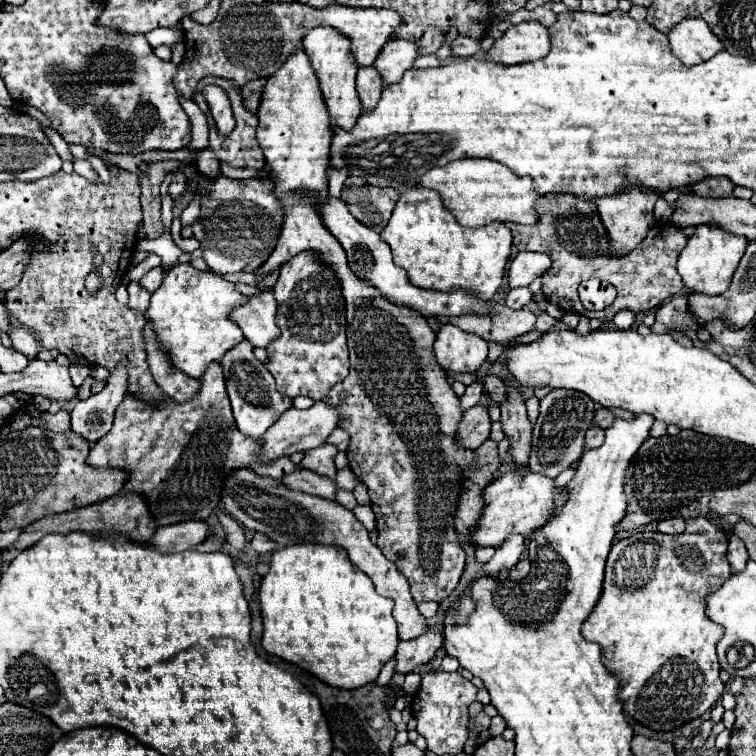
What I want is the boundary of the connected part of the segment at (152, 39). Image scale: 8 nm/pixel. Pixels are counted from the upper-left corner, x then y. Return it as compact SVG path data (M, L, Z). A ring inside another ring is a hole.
M157 28L157 30L151 30L149 34L145 34L145 38L147 38L151 48L157 48L161 44L171 46L173 42L181 40L181 32L175 30L175 28Z

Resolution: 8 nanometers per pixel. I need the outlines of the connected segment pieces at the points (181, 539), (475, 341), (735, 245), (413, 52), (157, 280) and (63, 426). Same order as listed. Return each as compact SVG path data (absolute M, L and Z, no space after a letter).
M189 520L189 522L157 528L149 544L155 544L159 552L183 552L201 544L207 538L207 534L209 534L209 526L205 522Z
M453 324L441 326L435 340L435 360L447 378L463 372L477 372L487 360L487 342L475 334L463 332Z
M703 224L695 228L695 234L687 240L687 246L683 248L679 262L677 262L677 272L681 274L685 288L689 292L703 292L703 294L721 294L729 288L731 276L747 248L749 240L745 236L729 234L717 224Z
M389 40L373 66L379 72L383 86L397 84L403 78L403 74L413 66L415 58L417 58L417 42Z
M157 266L157 268L153 268L153 270L149 270L147 274L143 274L143 278L139 280L141 282L141 286L143 288L147 288L149 292L155 292L159 286L161 286L161 282L163 282L163 268L161 266Z
M61 410L57 414L39 412L39 422L41 422L41 428L51 430L51 432L69 430L69 412L65 412L65 410Z

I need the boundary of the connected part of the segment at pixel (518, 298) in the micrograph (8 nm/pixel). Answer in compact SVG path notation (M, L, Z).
M513 288L513 290L509 290L509 294L507 294L507 306L509 308L515 308L515 310L519 310L519 308L523 308L525 304L529 304L531 302L531 290L529 288Z

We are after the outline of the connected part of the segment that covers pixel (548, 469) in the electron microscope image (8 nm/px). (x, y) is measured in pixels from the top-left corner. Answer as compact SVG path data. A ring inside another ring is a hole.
M551 390L541 400L541 414L533 426L533 450L529 458L529 468L543 476L555 478L565 468L577 464L579 456L583 454L585 432L593 424L593 414L595 402L589 396L575 390Z

